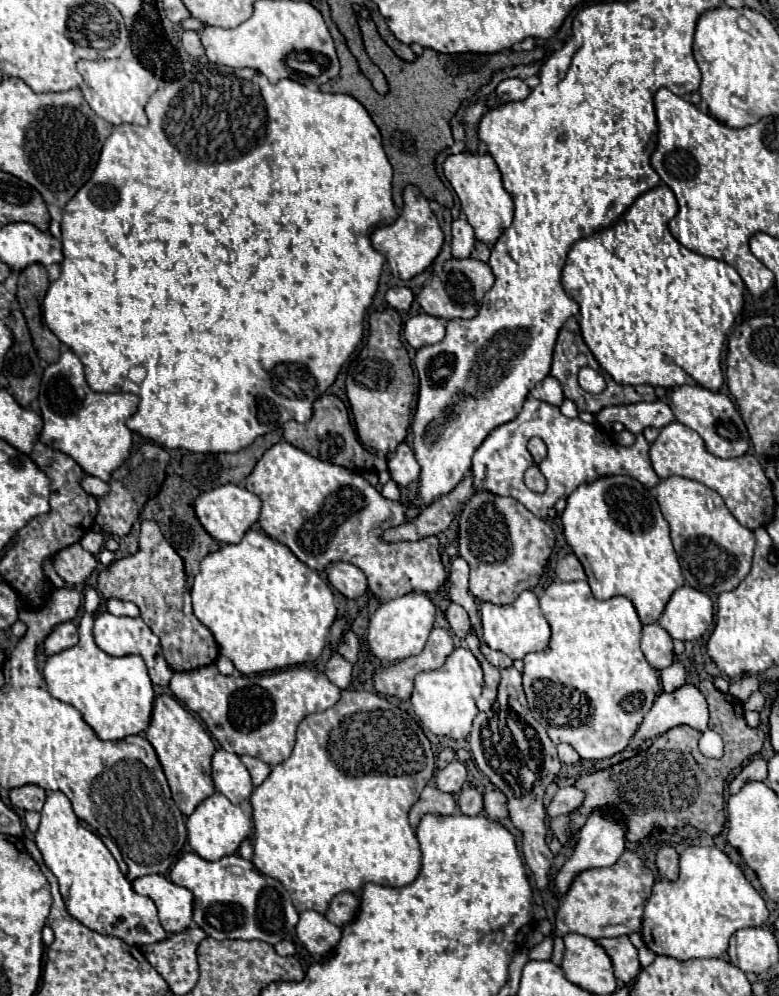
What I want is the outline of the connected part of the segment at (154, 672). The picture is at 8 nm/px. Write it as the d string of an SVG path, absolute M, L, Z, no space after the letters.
M102 612L96 618L94 624L94 638L100 650L104 650L110 656L130 656L130 654L138 654L144 658L146 666L148 666L148 674L152 684L156 686L168 686L170 678L174 676L174 670L166 664L162 650L160 650L160 642L158 638L152 634L152 630L142 622L142 618L122 618L122 616L114 616L110 612Z

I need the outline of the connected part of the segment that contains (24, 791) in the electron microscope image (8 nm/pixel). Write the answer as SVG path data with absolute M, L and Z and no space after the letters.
M22 786L22 788L14 788L10 790L10 802L12 806L20 808L20 810L34 810L34 812L40 812L42 806L44 806L44 800L46 800L46 794L40 786Z

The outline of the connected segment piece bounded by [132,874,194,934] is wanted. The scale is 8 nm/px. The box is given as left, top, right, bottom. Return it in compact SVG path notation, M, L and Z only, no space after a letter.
M160 874L136 878L132 882L132 888L138 894L144 894L154 900L154 904L158 908L160 924L168 934L182 932L192 924L194 896L190 894L190 890L176 886L174 882L170 882L168 878L164 878Z

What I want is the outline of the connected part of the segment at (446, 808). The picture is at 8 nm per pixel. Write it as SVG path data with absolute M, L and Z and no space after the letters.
M426 786L420 794L420 800L410 810L410 826L416 830L424 814L454 814L456 802L450 794L440 792L434 786Z

